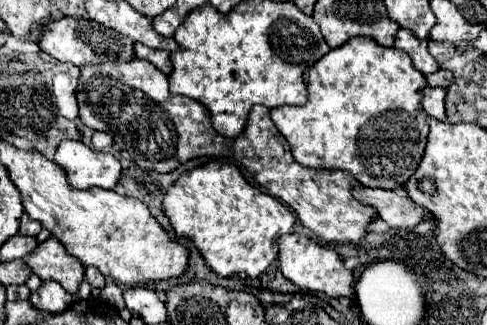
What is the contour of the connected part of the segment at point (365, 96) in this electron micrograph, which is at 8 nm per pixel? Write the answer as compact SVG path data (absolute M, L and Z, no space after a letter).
M355 36L307 70L307 104L273 108L271 120L291 144L291 152L299 164L313 170L345 170L363 186L395 190L413 176L425 152L429 134L427 112L421 106L421 88L425 86L425 76L405 52L379 46L367 36Z

